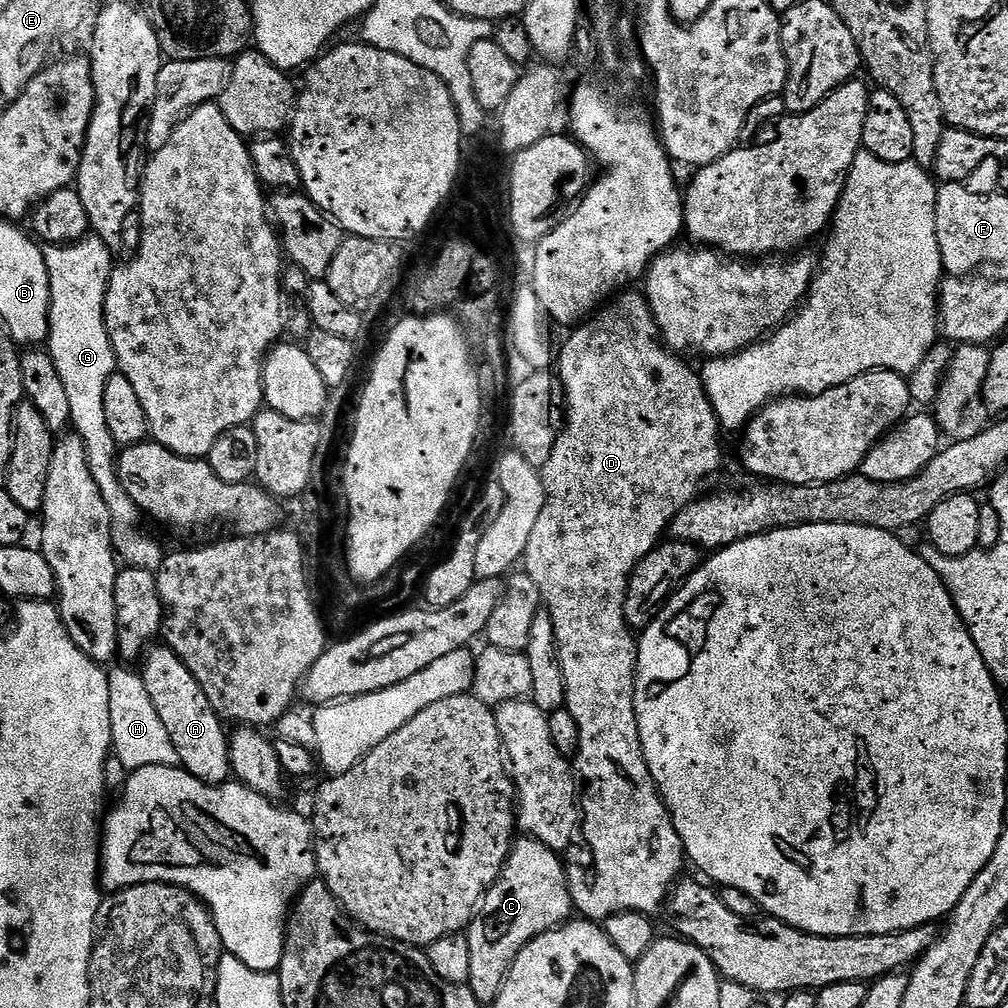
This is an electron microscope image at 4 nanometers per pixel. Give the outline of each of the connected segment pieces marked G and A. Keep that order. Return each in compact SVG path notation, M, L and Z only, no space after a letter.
M89 234L74 244L50 244L43 249L46 270L50 278L46 350L52 355L54 366L58 366L58 378L62 378L62 386L66 389L66 402L70 402L70 414L72 415L71 427L74 429L75 435L82 438L86 448L86 462L90 466L90 474L94 478L94 482L98 482L98 490L102 490L102 498L110 510L112 546L116 549L116 555L129 568L141 568L156 572L160 563L164 561L165 549L160 549L160 544L154 537L147 536L146 533L136 529L136 519L141 519L142 513L130 498L130 494L126 494L126 490L118 478L118 470L116 469L118 445L110 434L110 426L106 426L106 382L110 382L110 378L118 369L116 367L116 355L108 337L106 318L104 317L106 290L112 277L114 259L112 260L112 252L103 239L107 240L103 235Z
M152 646L143 657L142 677L146 691L158 712L162 725L170 736L170 742L177 751L179 767L184 768L194 778L207 784L222 784L232 776L232 763L228 753L229 733L224 733L225 721L210 706L210 698L206 698L206 690L198 686L198 678L186 670L186 666L167 646Z

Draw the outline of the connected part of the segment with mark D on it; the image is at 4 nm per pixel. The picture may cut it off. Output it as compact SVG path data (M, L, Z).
M624 290L611 302L605 303L595 313L596 320L589 319L579 326L573 327L568 336L568 341L558 348L558 383L562 389L562 400L566 405L566 415L562 420L562 427L556 437L556 445L550 454L550 458L539 469L540 481L544 487L544 505L542 514L538 514L538 522L534 522L534 530L530 530L530 542L526 542L526 550L522 557L523 571L527 572L540 591L540 599L543 607L552 616L554 622L554 634L556 635L556 647L560 649L560 665L566 678L566 707L570 714L578 722L580 731L580 748L574 757L574 768L579 779L588 783L588 789L582 792L582 840L588 843L592 851L592 864L596 867L596 873L592 876L592 885L585 896L577 895L574 900L574 908L581 917L593 922L602 922L610 914L619 912L641 912L647 916L655 917L656 911L665 907L666 901L674 887L681 879L680 871L686 865L686 853L684 843L674 826L672 816L660 797L660 791L656 788L654 778L648 769L648 763L644 757L644 747L640 741L638 730L638 718L636 717L636 650L638 647L634 629L624 617L628 580L640 560L650 554L662 537L669 531L672 519L678 515L688 504L701 495L700 487L707 476L712 476L720 468L724 460L724 448L720 445L722 429L720 419L714 414L714 406L704 389L704 381L701 380L699 371L687 364L687 359L681 358L664 343L660 328L652 317L652 311L647 299L636 292Z

